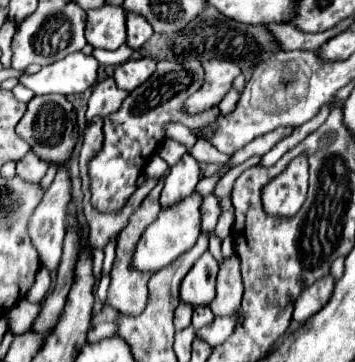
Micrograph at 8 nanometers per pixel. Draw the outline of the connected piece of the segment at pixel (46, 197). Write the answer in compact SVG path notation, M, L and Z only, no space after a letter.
M59 168L53 184L45 190L39 206L35 208L31 220L29 220L29 238L31 244L37 248L41 264L47 270L57 270L63 254L63 238L65 238L65 216L67 216L67 206L71 196L71 174L69 168Z

